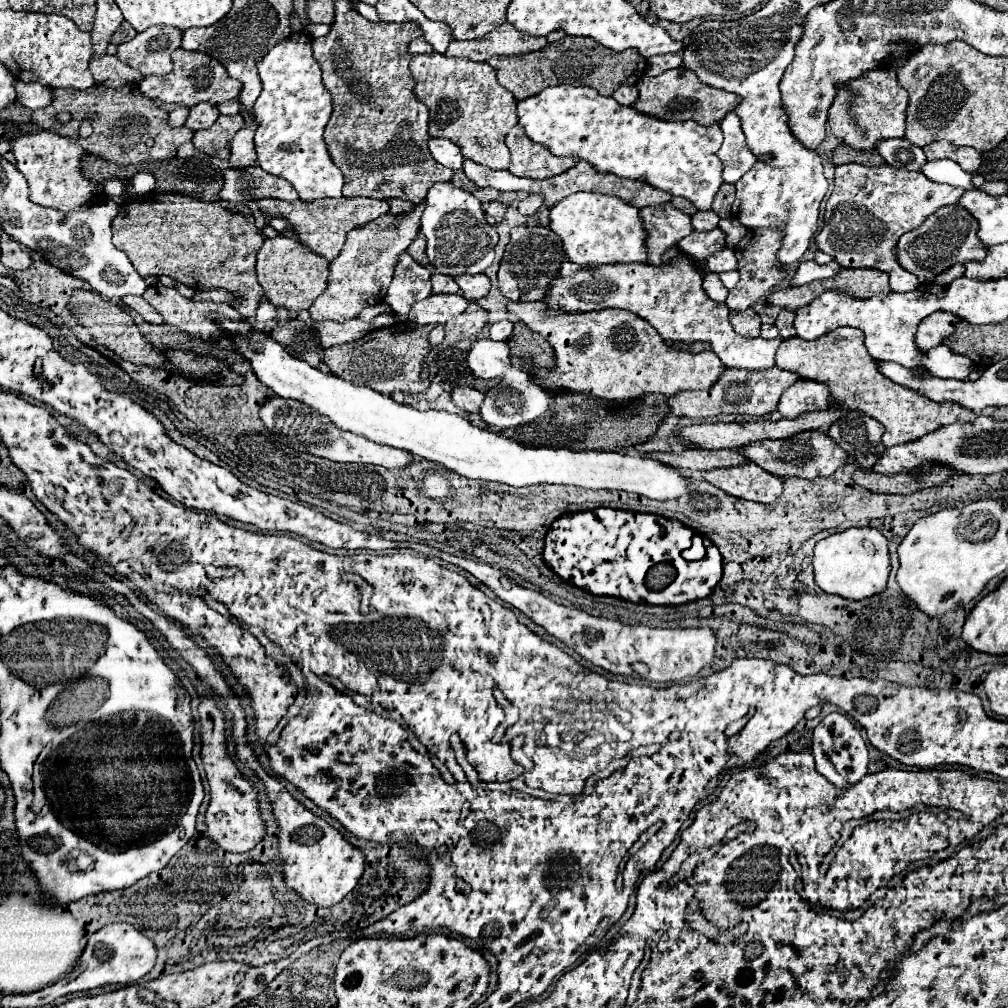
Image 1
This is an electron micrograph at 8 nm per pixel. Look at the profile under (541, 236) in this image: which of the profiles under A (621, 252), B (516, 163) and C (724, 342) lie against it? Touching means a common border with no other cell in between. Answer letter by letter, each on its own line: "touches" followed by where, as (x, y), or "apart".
A: touches (561, 241)
B: apart
C: touches (553, 278)

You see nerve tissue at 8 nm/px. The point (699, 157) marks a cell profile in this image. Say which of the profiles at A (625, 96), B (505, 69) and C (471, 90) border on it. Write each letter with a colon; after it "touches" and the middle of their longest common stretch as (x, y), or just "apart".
A: touches (619, 102)
B: touches (567, 84)
C: touches (516, 113)

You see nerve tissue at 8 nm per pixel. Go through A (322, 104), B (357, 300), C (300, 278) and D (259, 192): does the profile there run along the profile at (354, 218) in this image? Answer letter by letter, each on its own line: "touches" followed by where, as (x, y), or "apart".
A: touches (319, 198)
B: touches (354, 229)
C: touches (313, 251)
D: touches (277, 198)

